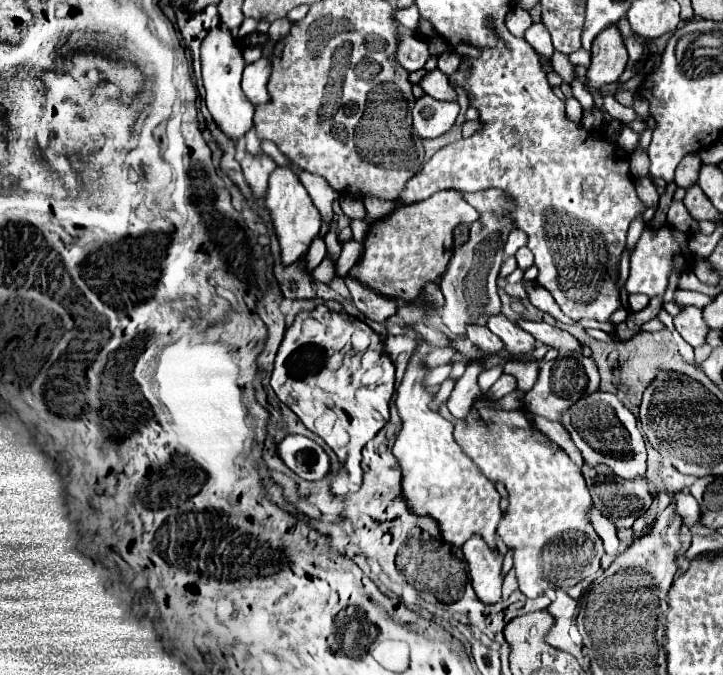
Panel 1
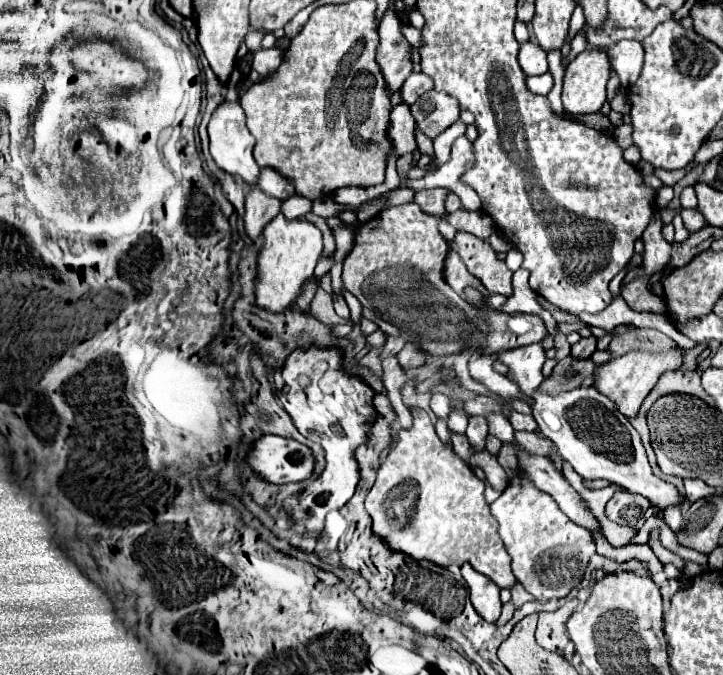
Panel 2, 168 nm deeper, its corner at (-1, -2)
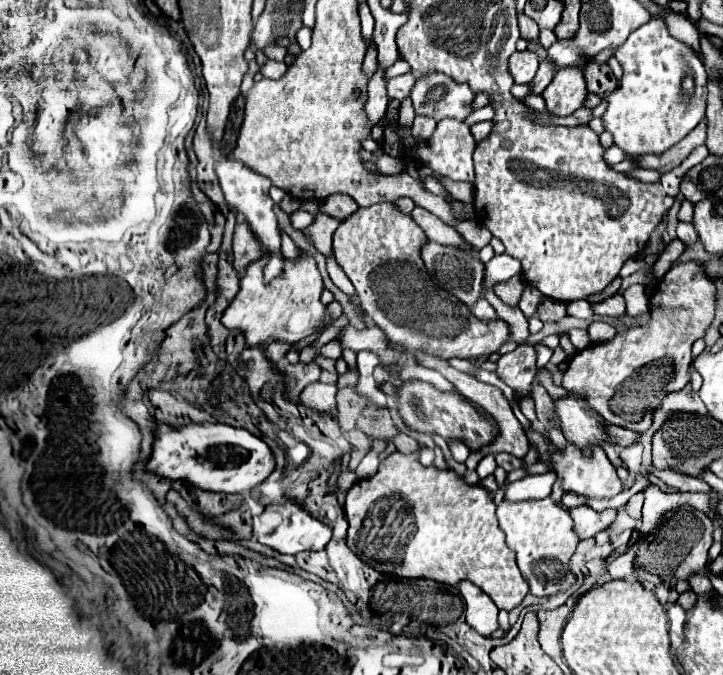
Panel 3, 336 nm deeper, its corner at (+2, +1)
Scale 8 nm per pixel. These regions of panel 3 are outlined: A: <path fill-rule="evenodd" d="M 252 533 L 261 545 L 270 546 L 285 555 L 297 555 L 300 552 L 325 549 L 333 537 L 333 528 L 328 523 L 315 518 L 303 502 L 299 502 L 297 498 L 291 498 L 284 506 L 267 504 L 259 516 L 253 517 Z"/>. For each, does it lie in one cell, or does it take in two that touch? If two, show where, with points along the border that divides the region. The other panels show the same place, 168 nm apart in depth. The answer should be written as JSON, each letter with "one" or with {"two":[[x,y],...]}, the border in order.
{"A":"one"}

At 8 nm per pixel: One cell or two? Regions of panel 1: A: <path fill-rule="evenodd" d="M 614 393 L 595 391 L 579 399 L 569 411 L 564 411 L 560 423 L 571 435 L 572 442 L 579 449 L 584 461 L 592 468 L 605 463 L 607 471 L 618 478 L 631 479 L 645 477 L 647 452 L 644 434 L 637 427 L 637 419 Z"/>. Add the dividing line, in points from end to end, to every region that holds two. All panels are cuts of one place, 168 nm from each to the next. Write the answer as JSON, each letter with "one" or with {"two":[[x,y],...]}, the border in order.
{"A":"one"}

